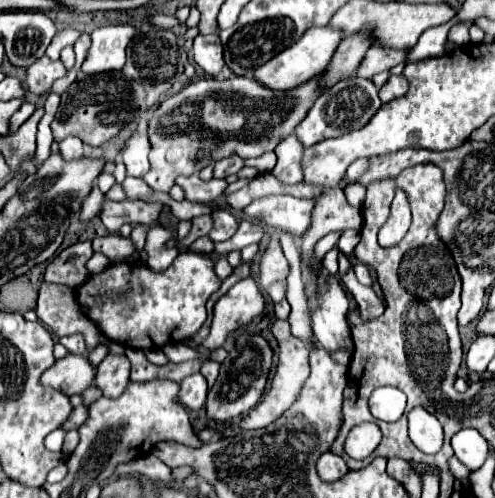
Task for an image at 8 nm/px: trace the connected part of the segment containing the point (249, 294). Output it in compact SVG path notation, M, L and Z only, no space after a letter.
M251 277L241 279L215 303L211 331L201 345L209 351L223 347L225 337L231 331L247 325L253 317L261 315L263 309L265 309L265 301L257 283Z

